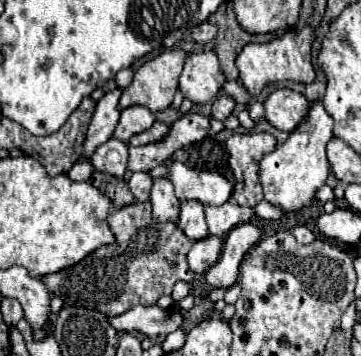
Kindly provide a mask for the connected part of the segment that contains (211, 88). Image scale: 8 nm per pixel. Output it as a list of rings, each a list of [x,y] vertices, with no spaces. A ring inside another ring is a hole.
[[[216,51],[190,53],[180,75],[180,91],[192,103],[208,103],[216,99],[222,87],[222,71]]]

